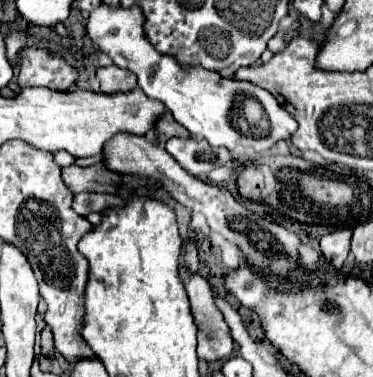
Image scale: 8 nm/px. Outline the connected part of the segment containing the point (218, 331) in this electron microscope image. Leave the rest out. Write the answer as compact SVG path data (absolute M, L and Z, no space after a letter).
M180 263L180 277L184 279L186 293L190 297L190 303L194 305L192 315L198 325L200 359L214 361L216 355L218 355L218 359L226 359L226 355L230 355L234 349L234 341L230 335L230 327L224 321L224 315L220 313L220 309L214 303L214 297L212 297L212 291L210 291L206 279L202 279L200 273L190 275L184 269L184 263Z

